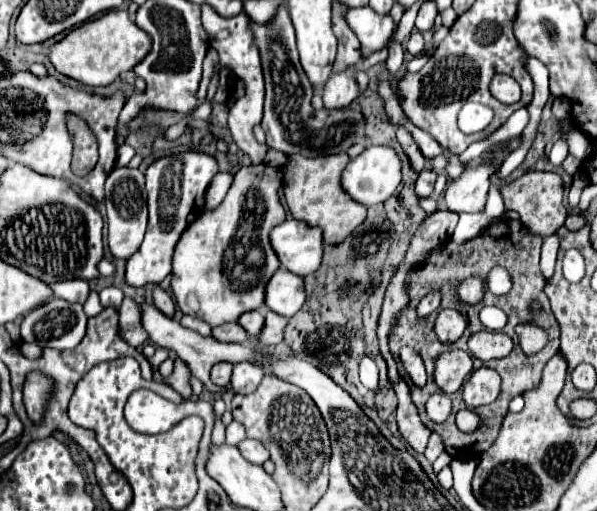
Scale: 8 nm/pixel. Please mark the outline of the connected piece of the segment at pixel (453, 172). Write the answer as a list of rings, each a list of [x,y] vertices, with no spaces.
[[[444,149],[443,154],[449,157],[450,162],[446,168],[446,174],[450,179],[458,178],[463,172],[463,167],[460,166],[459,157],[451,154],[447,149]]]

